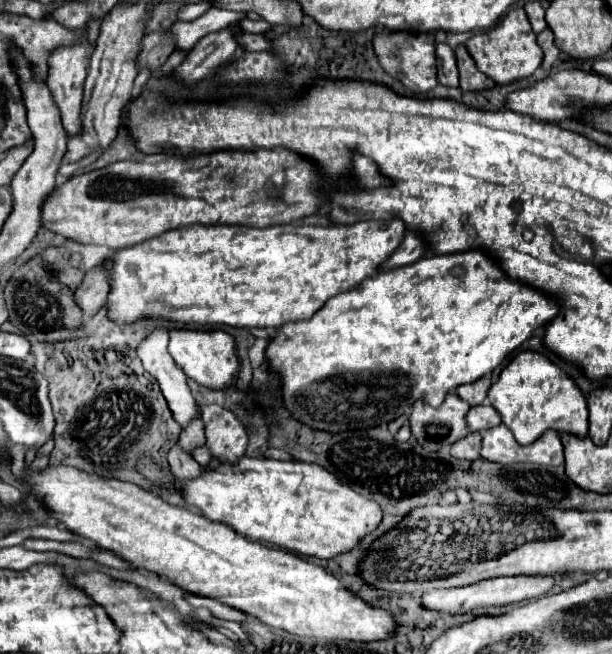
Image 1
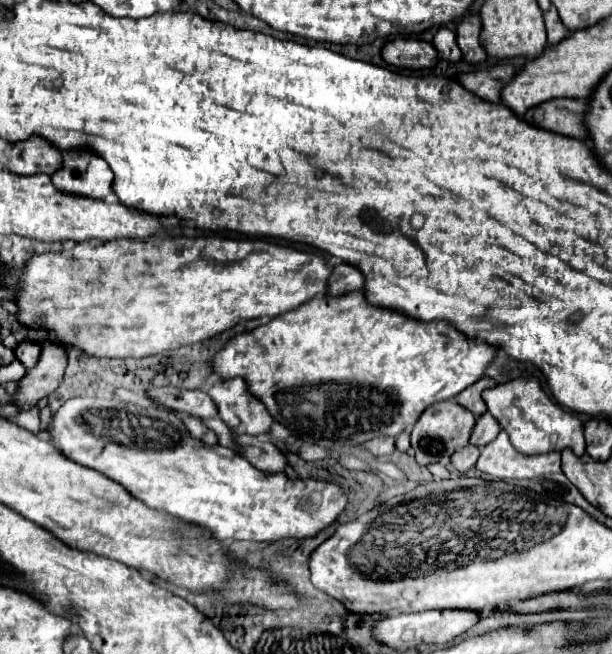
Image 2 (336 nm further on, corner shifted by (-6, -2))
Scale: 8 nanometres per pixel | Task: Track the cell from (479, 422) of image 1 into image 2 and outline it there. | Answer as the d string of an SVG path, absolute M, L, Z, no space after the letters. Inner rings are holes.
M482 414L472 430L472 436L470 436L470 444L478 446L478 448L484 448L486 444L490 444L500 432L500 424L496 422L496 418L492 418L492 414Z

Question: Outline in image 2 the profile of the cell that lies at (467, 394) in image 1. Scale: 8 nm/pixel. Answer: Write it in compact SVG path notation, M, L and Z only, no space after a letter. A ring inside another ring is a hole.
M484 376L484 378L480 378L476 384L472 384L472 386L468 386L466 390L462 390L458 396L456 396L456 402L460 404L460 406L464 406L466 410L470 410L476 418L478 416L482 416L484 412L486 412L486 402L482 400L482 390L484 388L490 388L490 386L494 386L496 382L492 380L492 378L488 378L488 376Z

